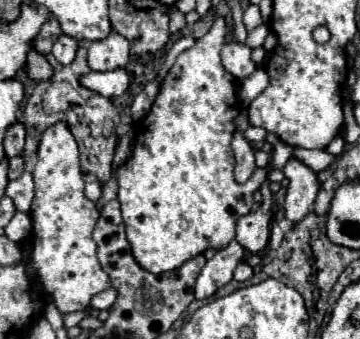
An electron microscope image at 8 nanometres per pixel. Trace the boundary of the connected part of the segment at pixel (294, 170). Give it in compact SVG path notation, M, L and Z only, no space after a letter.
M290 158L282 172L290 180L288 194L284 200L286 218L290 222L298 222L312 210L312 204L320 190L320 182L316 172L296 158Z

